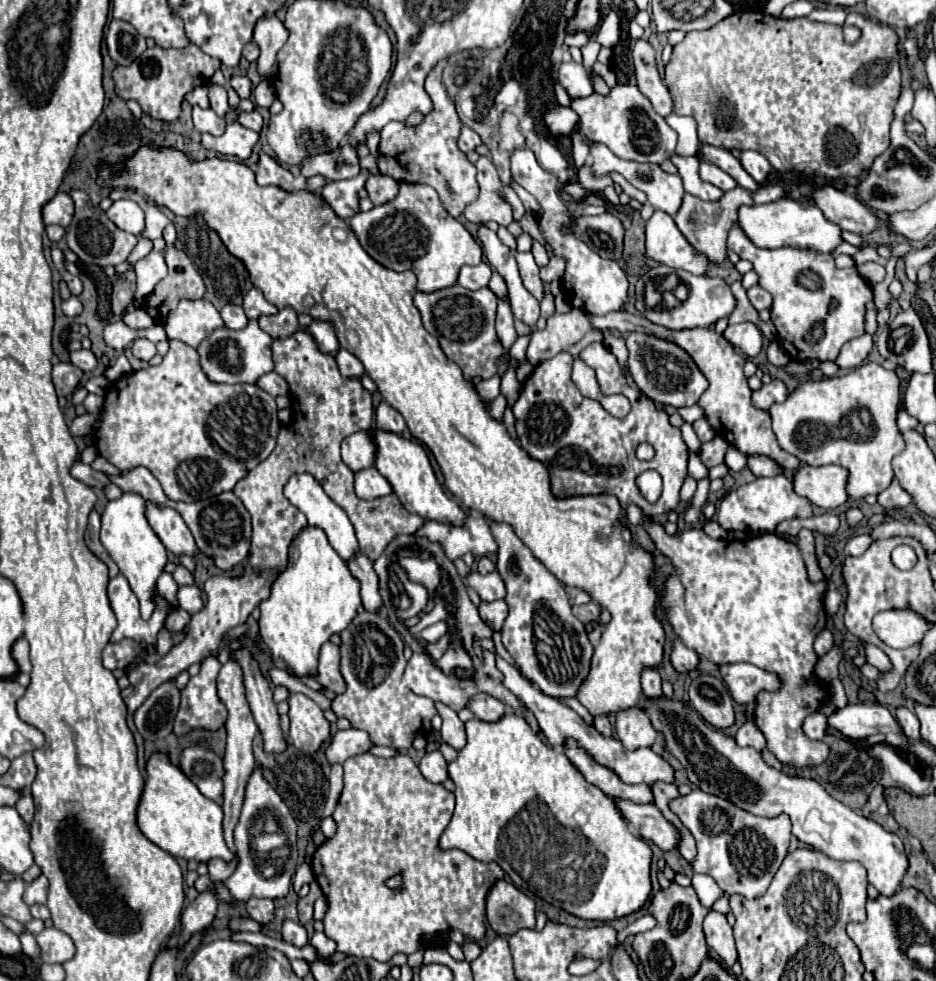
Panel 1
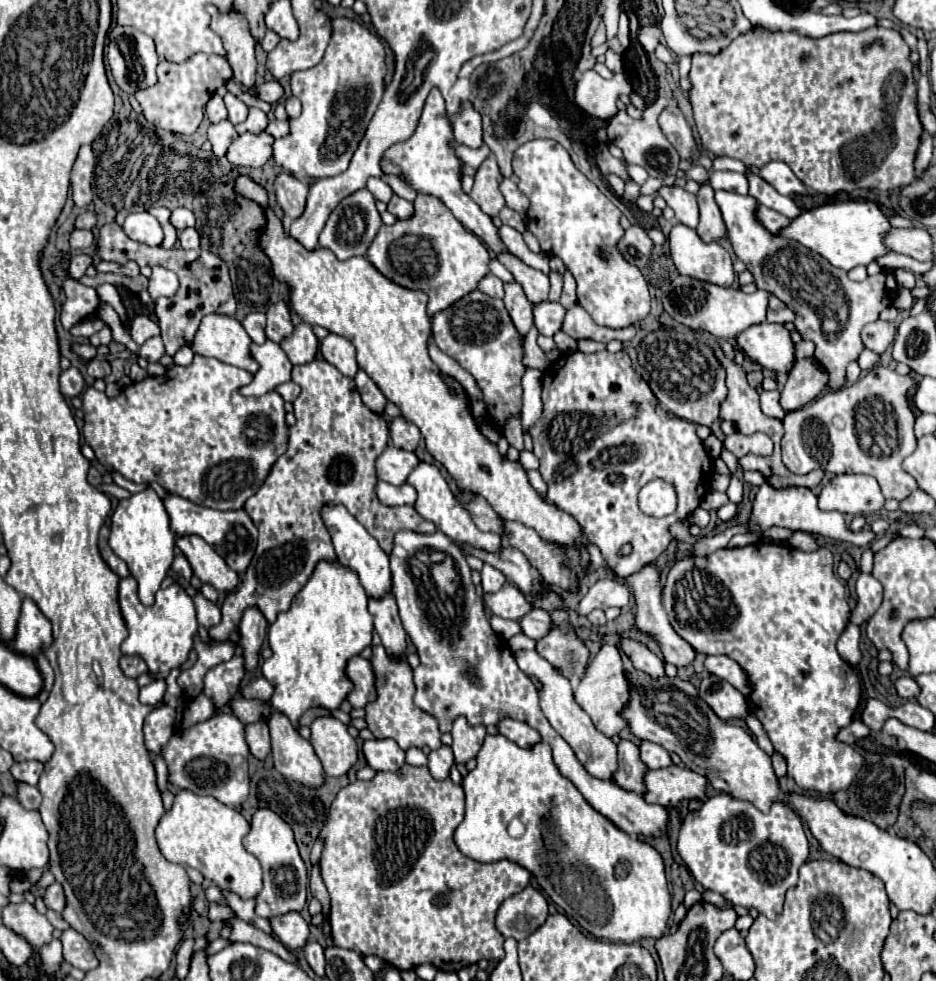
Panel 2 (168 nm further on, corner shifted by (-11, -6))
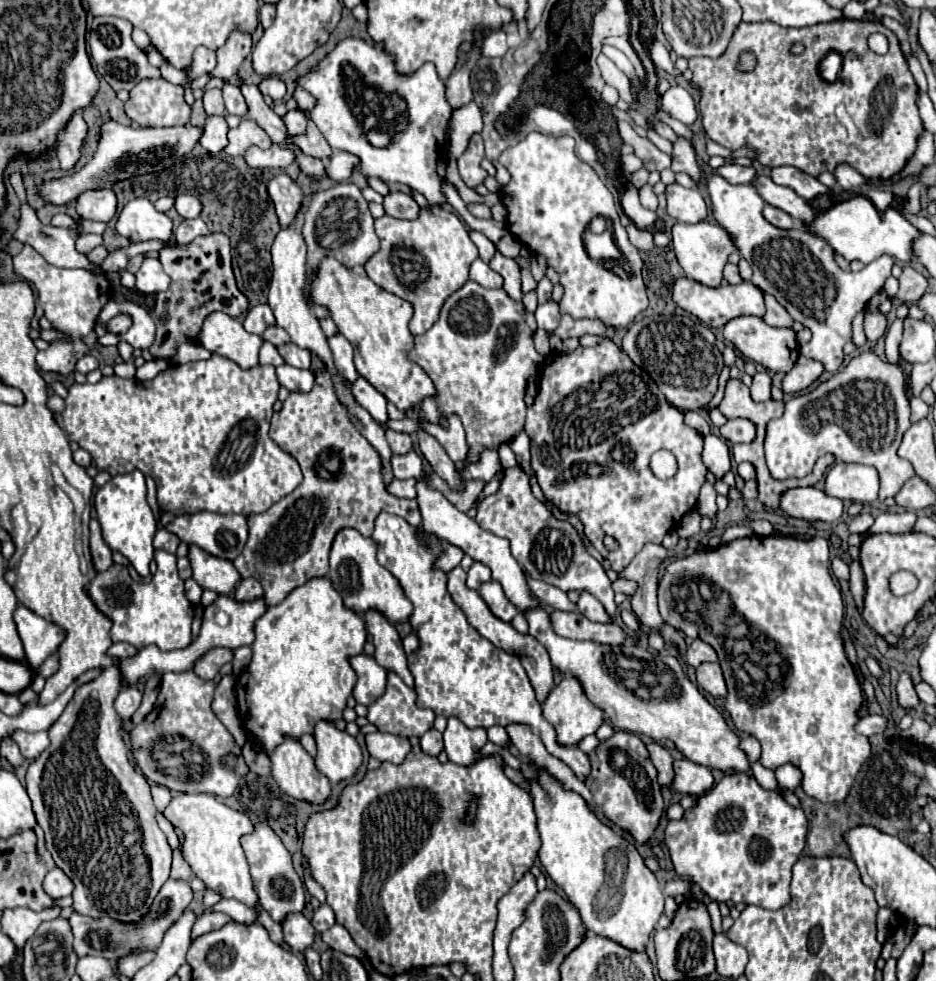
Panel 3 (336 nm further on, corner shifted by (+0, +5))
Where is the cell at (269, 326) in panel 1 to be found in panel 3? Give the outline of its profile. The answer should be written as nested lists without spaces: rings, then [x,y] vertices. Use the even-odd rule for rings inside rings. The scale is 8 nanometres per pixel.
[[[286,343],[284,347],[278,347],[278,353],[284,357],[284,361],[292,367],[298,367],[298,369],[310,369],[310,351],[308,349],[300,349],[296,347],[294,343]]]

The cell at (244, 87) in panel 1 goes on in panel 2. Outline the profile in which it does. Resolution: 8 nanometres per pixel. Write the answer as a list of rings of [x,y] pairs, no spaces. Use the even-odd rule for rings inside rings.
[[[277,80],[263,82],[263,84],[255,86],[255,92],[257,92],[259,100],[269,102],[269,104],[277,104],[283,98],[283,88],[281,88],[281,84]]]

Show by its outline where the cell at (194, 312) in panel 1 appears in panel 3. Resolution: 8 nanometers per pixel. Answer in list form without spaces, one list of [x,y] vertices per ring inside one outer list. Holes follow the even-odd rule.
[[[224,313],[210,315],[200,333],[202,347],[234,361],[242,369],[252,369],[258,365],[258,351],[262,343],[264,339],[260,335],[248,333],[238,319]]]

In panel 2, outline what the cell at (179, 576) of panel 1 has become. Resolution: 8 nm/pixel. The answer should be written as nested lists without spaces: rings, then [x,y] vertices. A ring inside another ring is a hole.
[[[183,554],[175,556],[175,560],[173,560],[173,566],[171,566],[171,570],[173,570],[175,574],[183,576],[185,580],[191,580],[191,578],[193,578],[193,570],[191,570],[191,566],[189,566],[189,562],[185,560],[185,556],[183,556]]]

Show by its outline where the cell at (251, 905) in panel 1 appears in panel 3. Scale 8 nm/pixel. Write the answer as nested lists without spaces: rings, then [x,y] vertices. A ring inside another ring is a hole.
[[[300,913],[300,915],[288,915],[288,919],[282,923],[284,927],[284,939],[290,945],[292,951],[304,951],[314,945],[316,929],[312,923]]]

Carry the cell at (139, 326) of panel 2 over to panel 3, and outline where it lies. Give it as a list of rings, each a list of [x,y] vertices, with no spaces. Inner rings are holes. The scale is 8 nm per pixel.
[[[118,315],[118,317],[114,317],[114,319],[108,321],[106,331],[108,333],[124,333],[124,331],[128,331],[130,325],[132,325],[132,321],[126,315]]]

